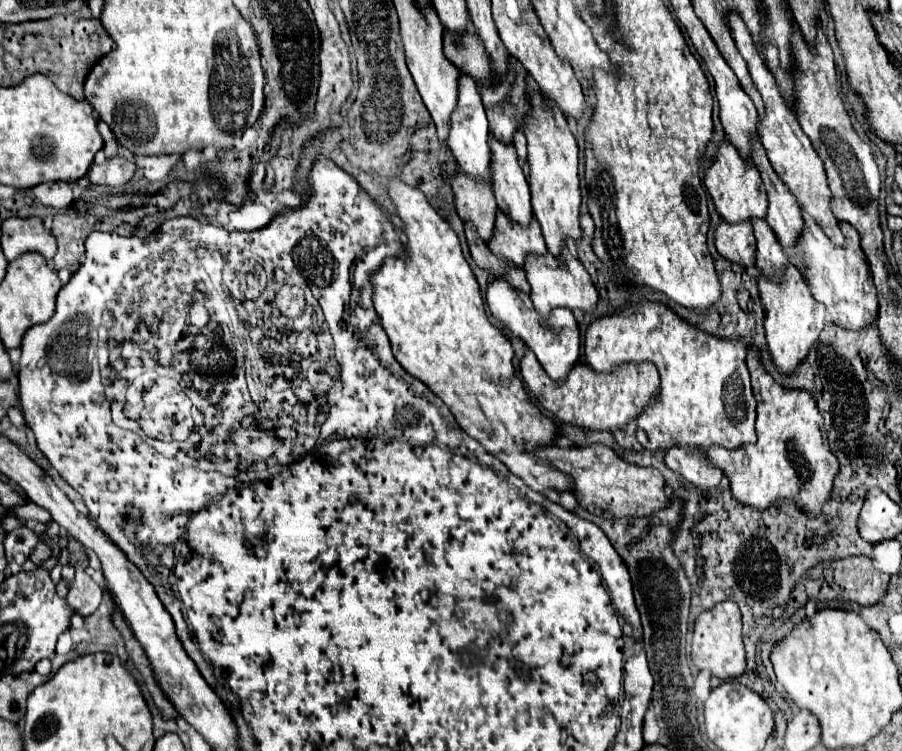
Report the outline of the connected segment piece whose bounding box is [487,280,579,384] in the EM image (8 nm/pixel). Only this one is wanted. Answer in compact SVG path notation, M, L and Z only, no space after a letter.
M493 280L489 284L487 306L511 334L521 338L525 346L535 352L539 364L545 368L551 380L559 384L567 380L567 374L579 362L579 328L573 312L567 312L567 308L555 308L555 316L551 320L543 320L535 310L531 298L523 296L523 292L515 292L515 288L511 288L511 284L507 284L505 280Z

